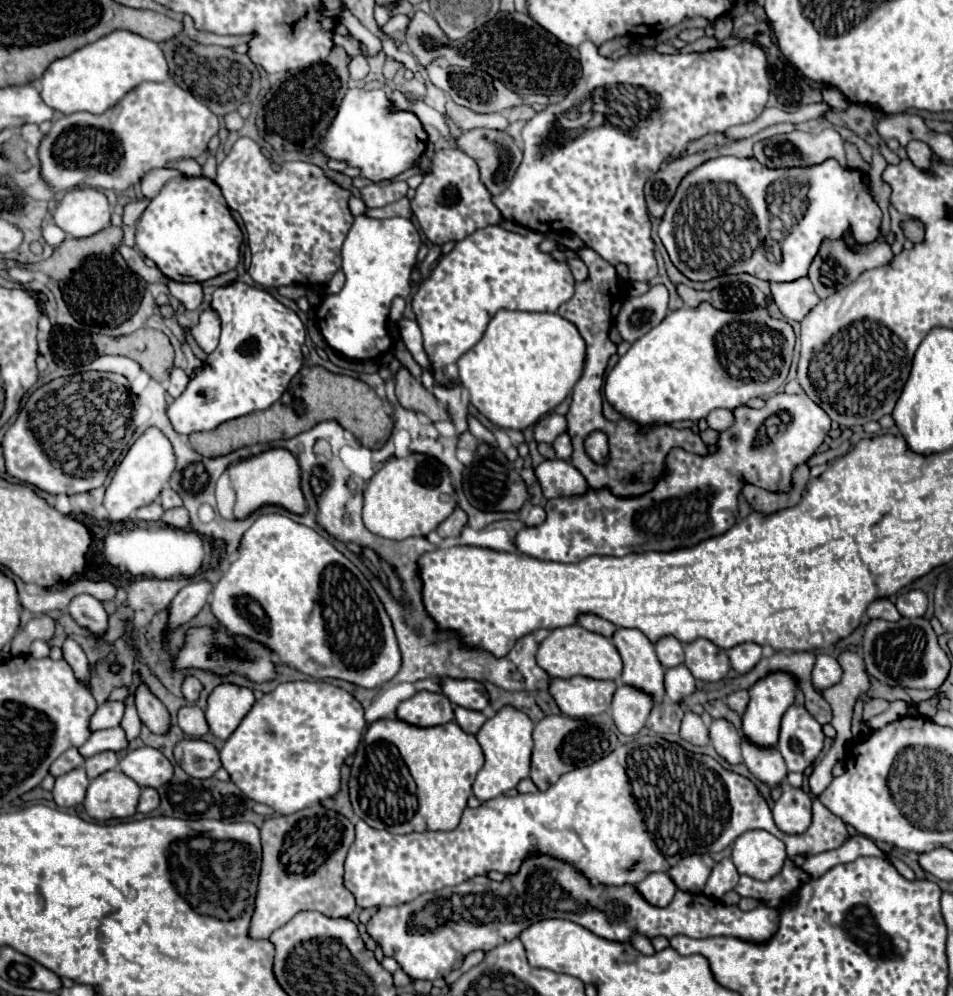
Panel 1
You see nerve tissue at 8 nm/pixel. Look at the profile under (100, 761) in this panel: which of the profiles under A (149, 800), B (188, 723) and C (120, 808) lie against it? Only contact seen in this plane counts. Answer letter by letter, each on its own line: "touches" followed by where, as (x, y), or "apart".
A: apart
B: apart
C: touches (103, 772)

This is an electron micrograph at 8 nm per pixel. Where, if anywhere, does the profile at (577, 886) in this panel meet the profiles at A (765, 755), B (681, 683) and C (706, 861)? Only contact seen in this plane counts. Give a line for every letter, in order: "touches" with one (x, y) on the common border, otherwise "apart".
A: apart
B: apart
C: touches (689, 892)

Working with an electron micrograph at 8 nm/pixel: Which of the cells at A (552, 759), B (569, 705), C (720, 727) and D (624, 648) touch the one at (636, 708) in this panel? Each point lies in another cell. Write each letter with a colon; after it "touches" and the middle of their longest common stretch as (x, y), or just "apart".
A: touches (617, 732)
B: touches (612, 698)
C: apart
D: touches (638, 690)

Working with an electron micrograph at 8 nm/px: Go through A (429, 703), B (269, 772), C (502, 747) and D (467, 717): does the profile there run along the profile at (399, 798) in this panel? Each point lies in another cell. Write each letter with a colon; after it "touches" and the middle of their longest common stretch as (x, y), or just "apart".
A: touches (423, 726)
B: touches (359, 741)
C: touches (483, 763)
D: touches (463, 729)

